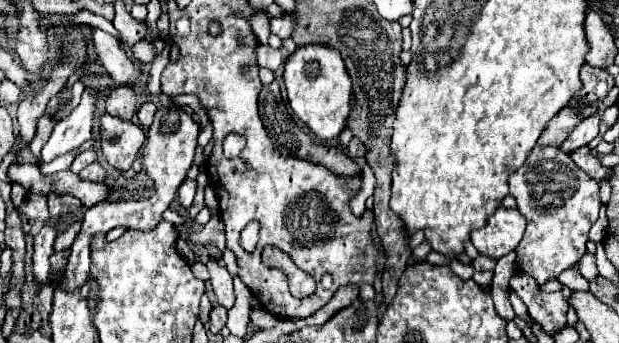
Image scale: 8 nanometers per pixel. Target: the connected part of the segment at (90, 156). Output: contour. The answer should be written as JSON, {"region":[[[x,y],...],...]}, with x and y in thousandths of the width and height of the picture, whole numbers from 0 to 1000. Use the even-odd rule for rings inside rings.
{"region":[[[144,434],[144,440],[137,440],[137,446],[131,446],[121,469],[118,469],[118,481],[111,487],[111,493],[118,493],[121,504],[128,504],[131,493],[137,493],[141,481],[147,481],[147,475],[153,475],[157,469],[157,458],[160,458],[160,446],[153,440],[153,434]]]}

